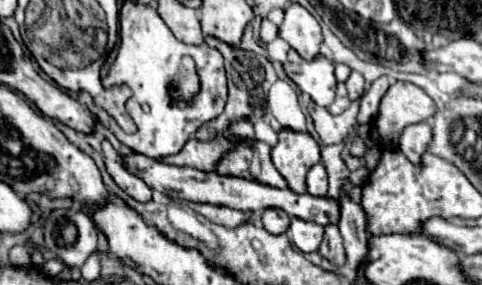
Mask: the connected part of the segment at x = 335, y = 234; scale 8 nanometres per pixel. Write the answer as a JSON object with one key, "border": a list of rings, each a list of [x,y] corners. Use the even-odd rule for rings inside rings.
{"border":[[[337,225],[325,227],[325,237],[323,237],[323,243],[319,247],[319,255],[323,259],[327,259],[329,263],[333,263],[335,267],[343,267],[347,263],[343,239],[341,239],[341,233],[339,233]]]}

